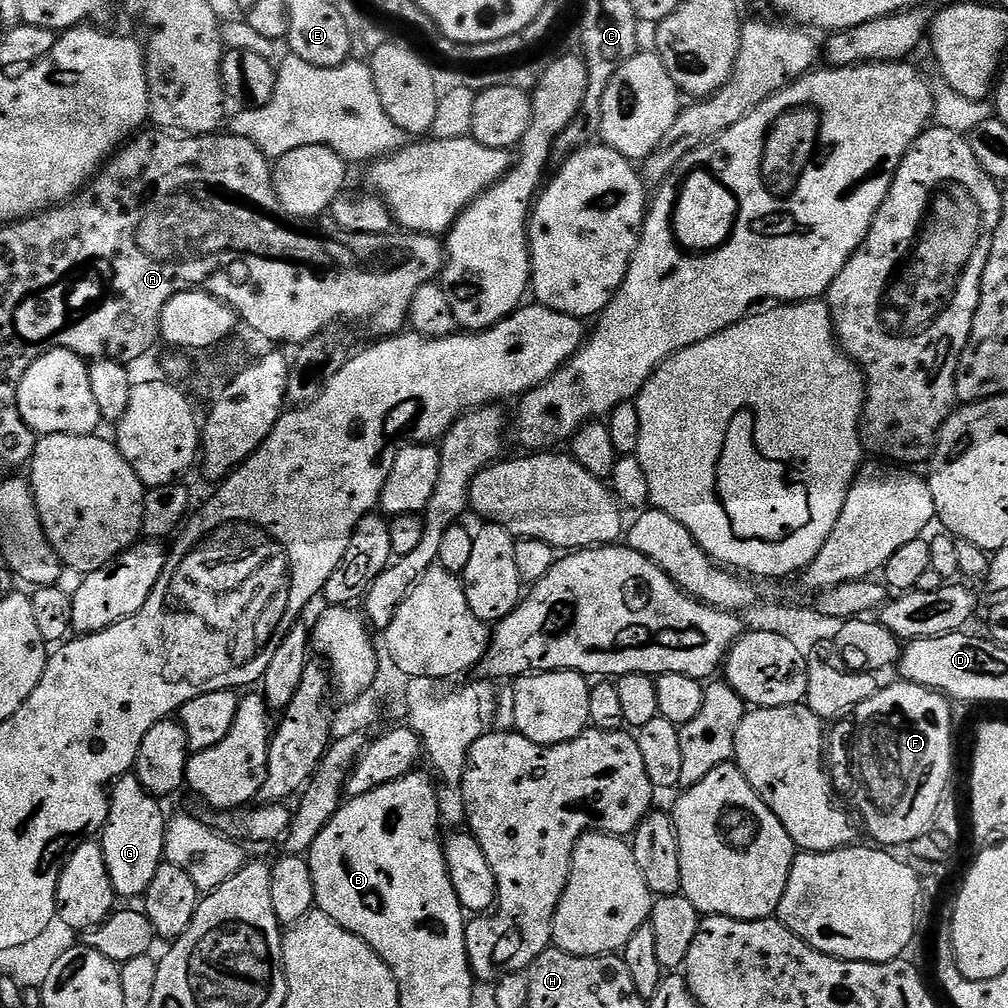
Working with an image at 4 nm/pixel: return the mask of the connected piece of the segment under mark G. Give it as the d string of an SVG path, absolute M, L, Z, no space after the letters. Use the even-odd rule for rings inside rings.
M135 774L119 776L110 788L108 817L99 837L104 851L106 870L117 897L143 897L148 891L154 874L164 860L164 830L166 815L160 809L161 801L146 791Z

